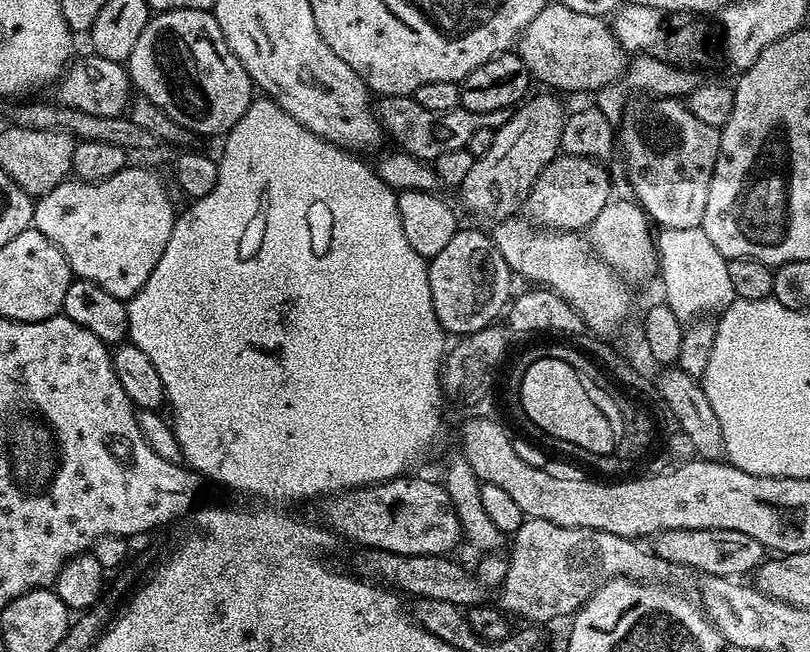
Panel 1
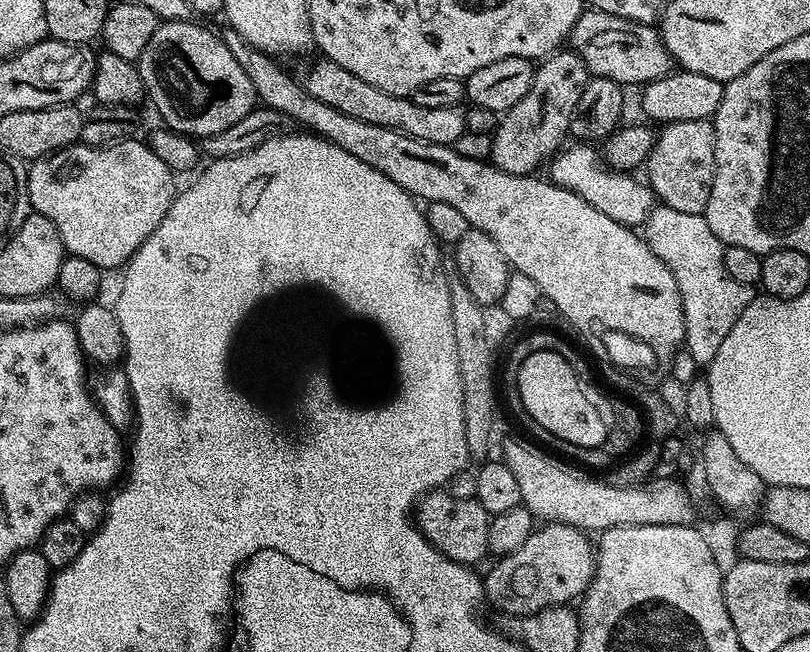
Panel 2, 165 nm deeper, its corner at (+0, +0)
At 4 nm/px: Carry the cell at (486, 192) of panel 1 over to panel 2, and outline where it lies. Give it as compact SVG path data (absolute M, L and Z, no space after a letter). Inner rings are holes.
M574 50L564 51L557 51L539 63L529 92L501 117L492 136L490 157L498 170L506 174L531 176L539 164L547 165L561 151L575 106L590 79L582 58Z

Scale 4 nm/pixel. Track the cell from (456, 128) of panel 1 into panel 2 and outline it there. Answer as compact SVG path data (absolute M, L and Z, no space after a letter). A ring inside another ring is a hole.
M319 58L308 68L308 77L302 83L318 102L332 106L334 110L342 110L342 114L350 114L350 118L358 118L362 122L370 122L374 126L389 128L395 132L406 134L415 140L425 140L431 144L455 145L456 140L464 133L464 112L460 108L446 110L426 110L426 106L418 106L406 96L391 96L386 90L378 90L378 86L370 86L370 82L362 82L350 70L342 70L334 61Z

